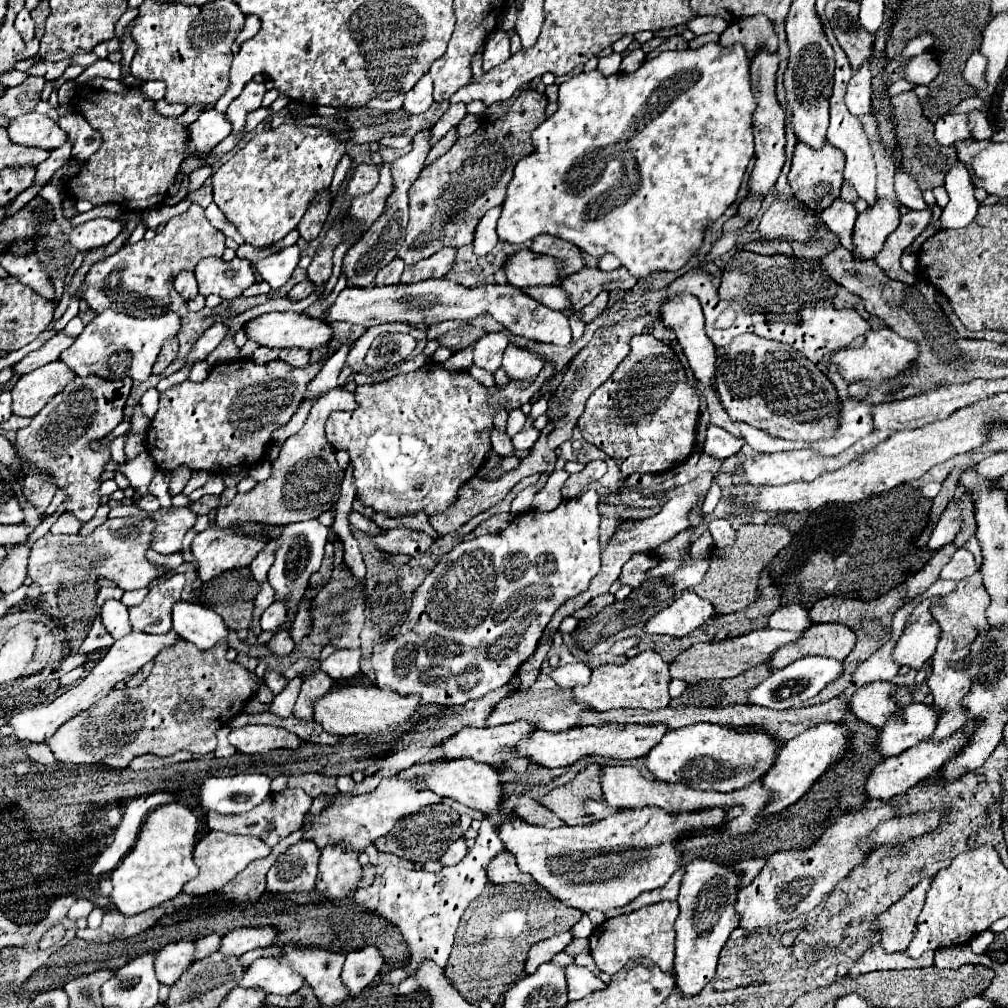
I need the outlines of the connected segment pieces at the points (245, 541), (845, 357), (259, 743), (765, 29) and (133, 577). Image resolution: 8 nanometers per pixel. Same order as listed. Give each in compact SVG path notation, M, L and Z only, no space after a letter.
M214 527L194 537L192 555L198 563L200 579L210 581L222 571L248 567L262 547L262 539L248 539L248 535L234 535L230 529Z
M890 327L872 329L866 333L866 343L860 349L844 349L832 357L832 363L838 365L838 371L844 375L848 383L852 381L868 381L870 385L880 385L882 381L902 373L914 359L918 357L918 345L894 333Z
M246 725L230 733L230 743L240 753L268 753L272 749L296 749L304 741L284 727Z
M756 15L754 19L742 19L740 23L728 25L728 29L720 35L720 45L728 47L734 43L740 43L746 49L748 59L754 59L754 55L760 51L776 53L778 47L774 27L772 23L768 23L768 19L764 19L764 15Z
M148 515L126 517L126 519L108 519L104 525L96 527L90 535L52 535L46 533L40 537L28 559L28 577L40 585L64 585L76 577L104 577L114 581L124 591L134 591L148 587L154 579L164 575L164 569L156 569L144 557L144 551L150 547L154 523Z

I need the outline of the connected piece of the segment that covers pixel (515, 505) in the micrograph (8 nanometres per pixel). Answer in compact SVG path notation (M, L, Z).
M542 475L540 481L538 481L534 487L528 487L528 489L524 489L522 493L518 493L518 497L516 497L516 499L512 501L512 505L510 505L510 513L512 513L512 515L526 513L526 511L530 509L530 503L532 503L534 495L546 485L546 479L548 479L548 475Z

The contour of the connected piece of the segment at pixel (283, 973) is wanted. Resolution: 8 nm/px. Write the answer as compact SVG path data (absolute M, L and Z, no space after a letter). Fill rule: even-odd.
M256 959L252 965L246 967L242 979L238 981L238 987L250 989L264 989L268 993L280 993L280 995L292 995L300 989L304 979L296 975L288 965L280 965L274 959Z

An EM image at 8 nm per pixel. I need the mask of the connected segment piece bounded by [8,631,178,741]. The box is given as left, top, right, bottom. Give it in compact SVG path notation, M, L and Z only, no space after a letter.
M168 631L164 635L148 635L148 633L130 633L122 639L118 639L110 651L106 653L106 657L102 661L98 661L98 665L92 669L92 673L82 679L78 685L74 685L72 689L68 689L66 693L58 695L54 701L50 703L42 703L42 705L34 705L34 707L26 707L26 711L20 711L16 715L12 715L8 719L8 725L14 731L16 739L22 741L44 741L48 739L48 735L52 735L62 723L66 723L70 717L74 717L76 713L88 709L96 699L104 697L114 685L116 681L122 681L126 677L132 677L142 665L146 665L148 661L154 659L154 655L158 655L160 649L170 647L172 643L176 643L178 635L176 631Z

